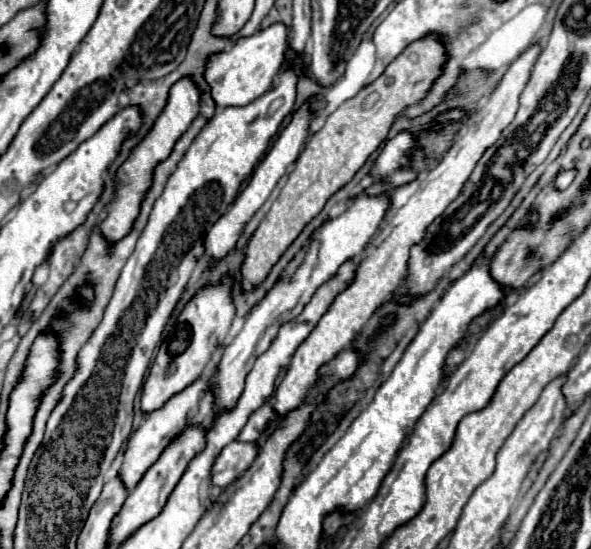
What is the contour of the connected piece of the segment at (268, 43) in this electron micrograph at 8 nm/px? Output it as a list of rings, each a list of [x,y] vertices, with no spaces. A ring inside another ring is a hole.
[[[271,24],[269,28],[263,28],[253,36],[239,38],[231,50],[215,54],[207,60],[205,80],[209,82],[213,100],[219,108],[247,106],[271,88],[273,76],[281,70],[281,64],[285,60],[285,50],[289,46],[287,32],[289,30],[285,24]]]

